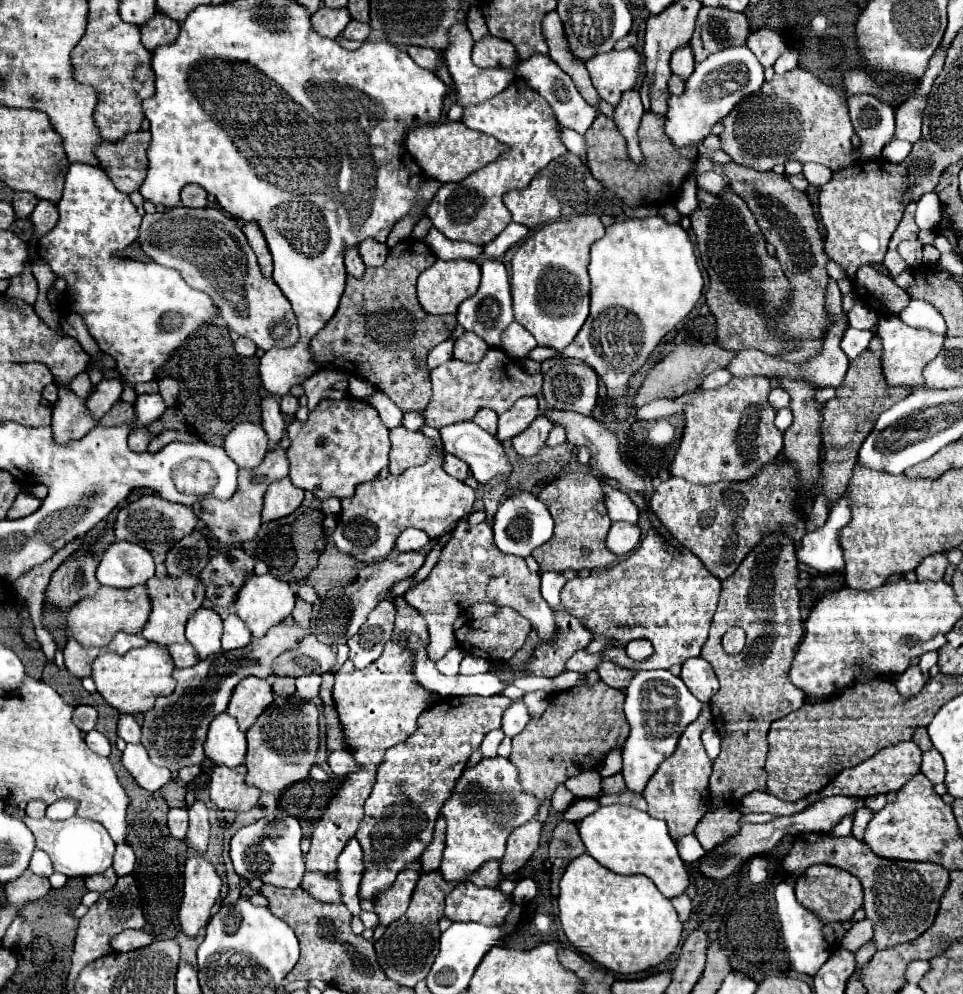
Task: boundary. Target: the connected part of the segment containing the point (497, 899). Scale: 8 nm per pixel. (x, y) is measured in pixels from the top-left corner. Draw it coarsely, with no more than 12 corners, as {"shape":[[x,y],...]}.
{"shape":[[464,882],[446,918],[502,924],[512,898]]}

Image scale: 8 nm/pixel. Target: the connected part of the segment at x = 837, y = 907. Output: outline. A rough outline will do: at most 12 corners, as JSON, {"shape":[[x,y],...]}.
{"shape":[[814,864],[796,900],[822,922],[852,922],[862,908],[856,876]]}

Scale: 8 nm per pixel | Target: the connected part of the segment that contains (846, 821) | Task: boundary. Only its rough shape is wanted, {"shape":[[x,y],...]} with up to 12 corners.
{"shape":[[852,816],[842,818],[830,834],[852,834]]}

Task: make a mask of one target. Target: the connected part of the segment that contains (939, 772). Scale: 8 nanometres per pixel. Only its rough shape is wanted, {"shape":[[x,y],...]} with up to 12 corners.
{"shape":[[936,748],[922,754],[922,774],[944,782],[944,760]]}

